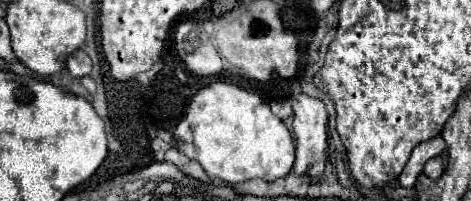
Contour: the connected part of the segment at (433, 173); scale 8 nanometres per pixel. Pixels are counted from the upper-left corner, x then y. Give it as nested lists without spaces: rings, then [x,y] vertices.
[[[439,157],[430,159],[424,166],[423,173],[431,179],[438,179],[444,172],[444,165]]]

